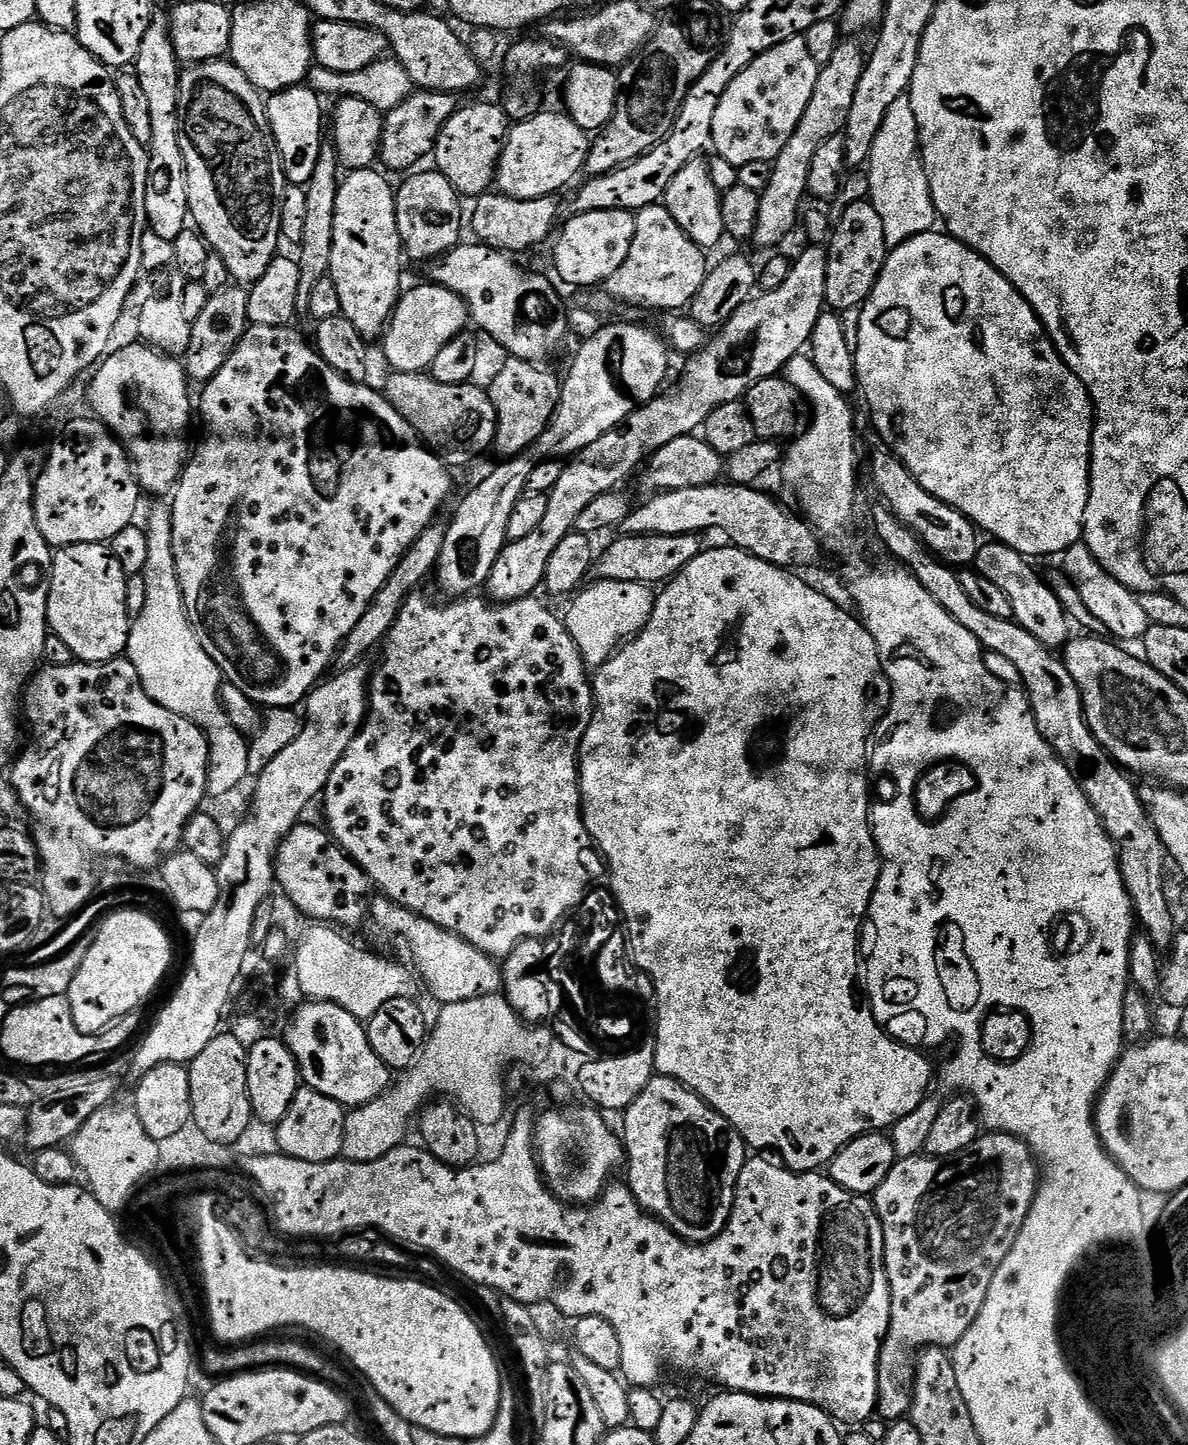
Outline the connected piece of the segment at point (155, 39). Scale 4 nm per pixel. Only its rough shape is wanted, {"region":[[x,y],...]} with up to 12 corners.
{"region":[[153,11],[134,67],[150,105],[146,218],[189,227],[180,141],[181,61]]}

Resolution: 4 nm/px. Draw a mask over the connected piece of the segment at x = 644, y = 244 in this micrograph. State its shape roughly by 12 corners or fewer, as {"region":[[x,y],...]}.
{"region":[[663,203],[635,213],[613,301],[672,314],[710,267]]}

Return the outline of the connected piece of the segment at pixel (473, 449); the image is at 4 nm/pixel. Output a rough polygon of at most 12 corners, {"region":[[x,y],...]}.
{"region":[[397,372],[385,398],[449,466],[493,447],[483,387]]}

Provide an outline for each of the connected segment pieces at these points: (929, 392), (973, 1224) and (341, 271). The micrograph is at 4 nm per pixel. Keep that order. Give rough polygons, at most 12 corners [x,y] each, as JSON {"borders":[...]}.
{"borders":[[[940,230],[859,309],[859,391],[934,498],[1081,543],[1092,399]],[[981,1134],[874,1193],[892,1291],[878,1412],[974,1326],[1040,1187]],[[341,179],[328,271],[354,330],[383,337],[406,253],[396,193]]]}

